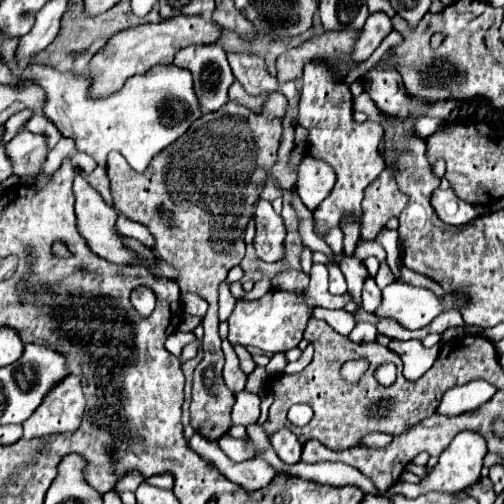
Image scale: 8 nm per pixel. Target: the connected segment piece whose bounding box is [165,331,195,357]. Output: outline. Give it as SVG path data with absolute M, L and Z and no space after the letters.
M177 331L177 333L173 333L173 335L167 339L165 349L167 349L171 355L179 357L179 355L181 355L181 349L183 349L187 343L191 343L191 341L195 341L195 335L193 335L193 333Z

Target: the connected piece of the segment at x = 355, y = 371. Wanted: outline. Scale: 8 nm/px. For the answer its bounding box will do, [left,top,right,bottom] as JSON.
[343,359,367,383]

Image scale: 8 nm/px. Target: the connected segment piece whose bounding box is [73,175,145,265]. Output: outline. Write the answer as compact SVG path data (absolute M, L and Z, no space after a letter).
M77 175L75 177L75 183L73 183L73 191L75 191L75 213L77 213L77 227L79 227L79 233L81 237L85 239L85 243L89 243L89 249L105 259L105 261L111 261L111 263L145 263L133 249L129 249L123 241L123 235L117 231L115 223L117 223L117 217L119 213L107 205L103 201L103 197L85 181L85 177Z

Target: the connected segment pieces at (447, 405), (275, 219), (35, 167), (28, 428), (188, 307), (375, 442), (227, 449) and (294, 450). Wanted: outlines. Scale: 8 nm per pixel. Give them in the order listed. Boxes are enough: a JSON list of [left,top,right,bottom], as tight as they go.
[[437,381,497,417],[245,199,287,263],[5,129,49,177],[23,375,87,439],[181,293,207,319],[361,433,393,447],[219,437,257,461],[269,429,303,465]]

